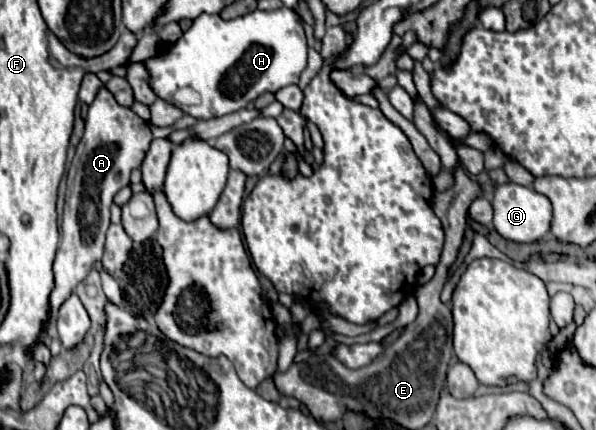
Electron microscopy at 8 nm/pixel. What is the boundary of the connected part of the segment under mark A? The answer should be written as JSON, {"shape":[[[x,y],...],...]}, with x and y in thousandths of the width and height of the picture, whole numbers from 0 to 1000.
{"shape":[[[169,205],[149,270],[143,279],[143,312],[129,340],[126,367],[112,400],[112,460],[102,521],[102,567],[92,598],[92,674],[86,679],[86,744],[92,749],[96,721],[122,679],[122,670],[146,642],[173,595],[176,540],[183,530],[183,484],[190,456],[216,428],[216,405],[227,386],[237,386],[250,335],[257,326],[253,293],[237,279],[220,251],[206,251],[193,237],[180,205]]]}

